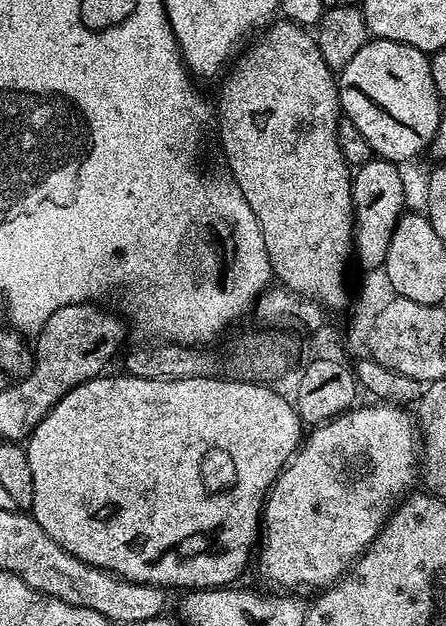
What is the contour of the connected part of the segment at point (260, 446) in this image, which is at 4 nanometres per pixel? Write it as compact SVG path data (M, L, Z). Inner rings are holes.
M98 376L79 384L71 392L67 392L61 397L54 406L49 409L45 419L33 429L33 433L27 439L27 449L29 451L29 463L31 464L31 476L35 480L35 500L33 501L33 509L31 516L39 524L39 528L43 528L43 532L47 532L47 536L51 536L51 540L55 540L55 544L59 544L67 552L71 552L71 556L75 556L79 560L83 560L89 566L95 566L100 570L109 570L113 574L125 577L129 581L137 581L142 583L151 583L167 588L169 586L189 586L193 590L208 590L210 588L229 588L234 585L233 582L245 570L245 565L250 565L251 559L255 554L255 547L259 542L261 532L261 524L263 521L263 511L265 508L265 500L270 490L273 488L274 482L280 476L281 471L289 465L294 454L297 453L303 441L303 423L301 417L297 414L296 405L292 401L289 402L281 394L276 394L271 387L265 386L269 384L258 384L253 380L245 380L249 382L232 382L229 378L217 378L218 376L210 376L207 378L184 378L183 380L143 380L142 378L130 378L128 376L120 376L121 378L105 378L106 376Z

